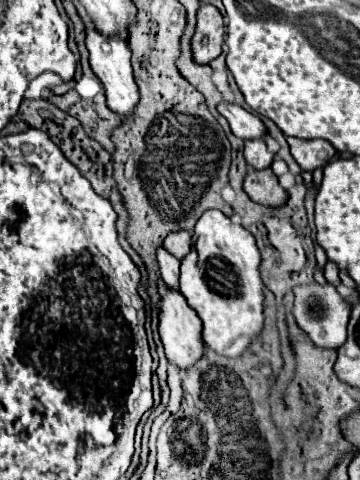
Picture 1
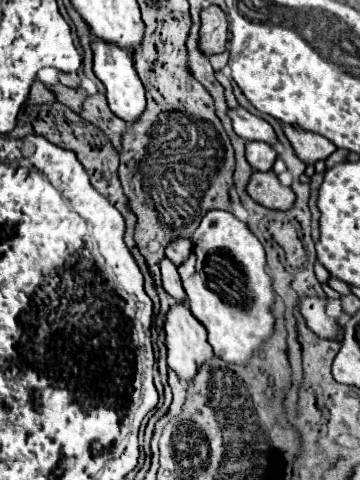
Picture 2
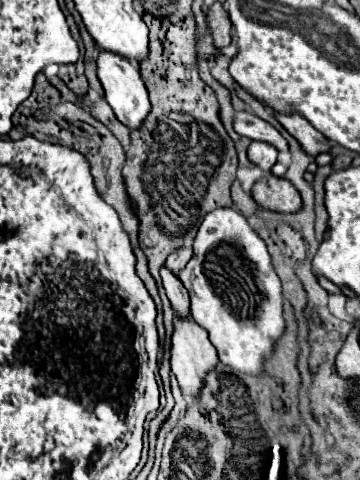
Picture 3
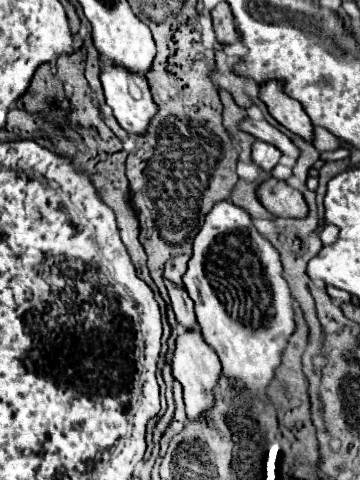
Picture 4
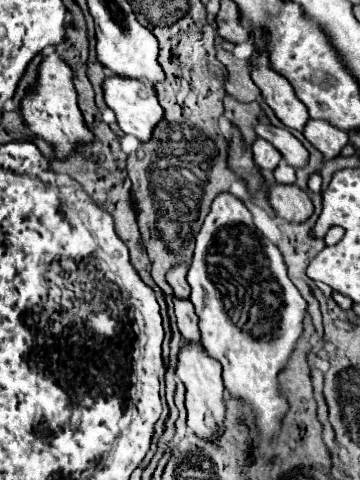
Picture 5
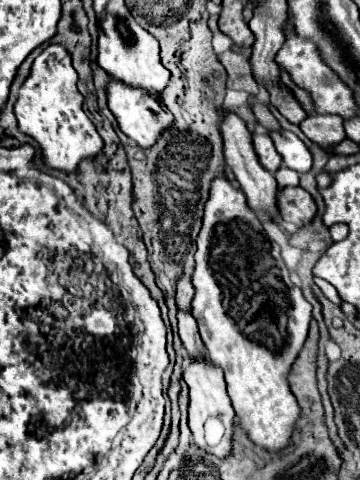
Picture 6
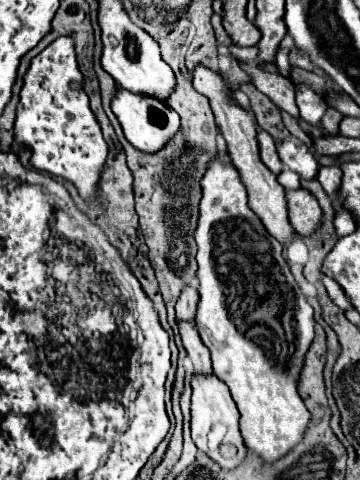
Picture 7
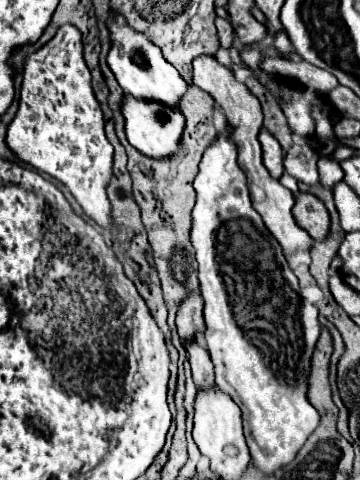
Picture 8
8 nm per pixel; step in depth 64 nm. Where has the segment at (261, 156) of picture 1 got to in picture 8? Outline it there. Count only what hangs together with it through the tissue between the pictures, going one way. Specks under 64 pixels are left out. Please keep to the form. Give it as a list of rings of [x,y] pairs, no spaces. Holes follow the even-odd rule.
[[[262,130],[260,136],[258,136],[258,140],[262,144],[264,166],[268,168],[268,172],[274,178],[280,178],[282,172],[284,172],[284,166],[282,166],[282,146],[278,144],[278,140],[268,130]]]

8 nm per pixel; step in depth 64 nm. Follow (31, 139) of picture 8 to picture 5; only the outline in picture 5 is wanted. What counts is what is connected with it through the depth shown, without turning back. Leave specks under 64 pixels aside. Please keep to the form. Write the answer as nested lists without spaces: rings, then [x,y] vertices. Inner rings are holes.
[[[54,48],[44,50],[38,82],[32,90],[28,90],[26,98],[22,100],[20,112],[24,116],[26,128],[30,128],[36,136],[48,140],[54,146],[58,158],[66,158],[70,152],[74,152],[78,142],[92,140],[92,132],[88,132],[88,128],[82,124],[82,114],[78,110],[76,90],[72,84],[72,70]]]

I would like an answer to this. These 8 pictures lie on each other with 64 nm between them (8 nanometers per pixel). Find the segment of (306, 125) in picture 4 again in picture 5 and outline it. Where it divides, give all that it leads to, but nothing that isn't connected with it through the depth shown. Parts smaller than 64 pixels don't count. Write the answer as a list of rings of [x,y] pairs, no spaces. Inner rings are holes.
[[[258,52],[252,58],[252,80],[260,88],[260,94],[264,96],[266,104],[274,110],[278,120],[284,126],[302,132],[306,122],[310,120],[308,110],[292,92],[290,82],[284,76],[270,70],[266,52]]]

